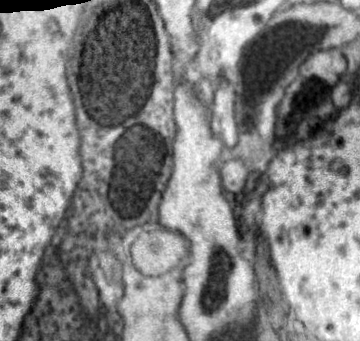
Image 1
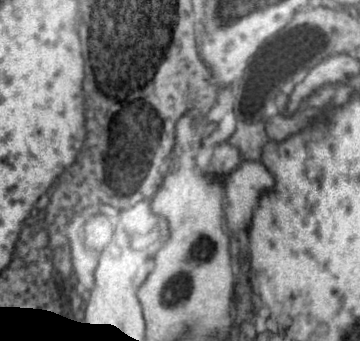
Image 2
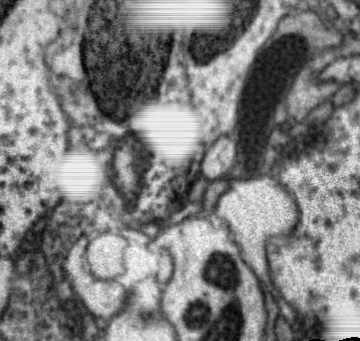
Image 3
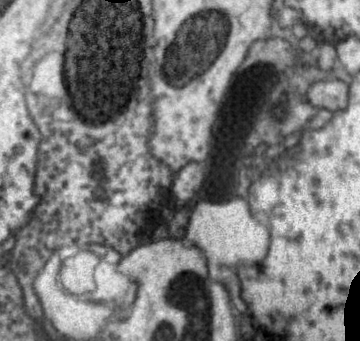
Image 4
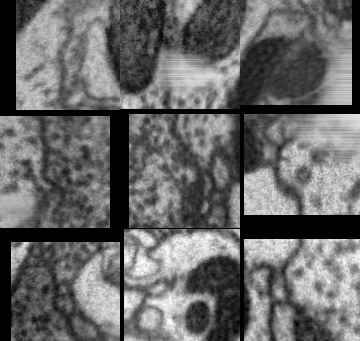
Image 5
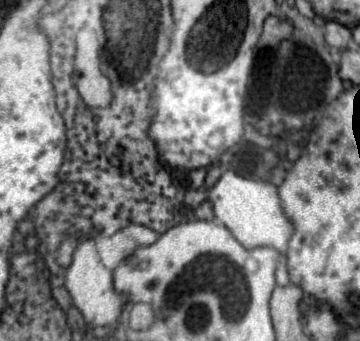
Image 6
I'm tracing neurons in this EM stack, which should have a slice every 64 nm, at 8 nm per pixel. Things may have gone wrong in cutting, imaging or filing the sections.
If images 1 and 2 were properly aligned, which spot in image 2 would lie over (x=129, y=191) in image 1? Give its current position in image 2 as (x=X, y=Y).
(x=127, y=171)

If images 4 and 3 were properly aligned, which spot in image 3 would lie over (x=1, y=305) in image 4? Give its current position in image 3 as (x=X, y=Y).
(x=28, y=291)

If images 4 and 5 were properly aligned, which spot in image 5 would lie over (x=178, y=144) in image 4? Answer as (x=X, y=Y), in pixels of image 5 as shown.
(x=205, y=125)

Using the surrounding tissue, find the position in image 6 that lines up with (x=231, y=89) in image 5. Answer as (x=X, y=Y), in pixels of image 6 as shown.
(x=240, y=94)

